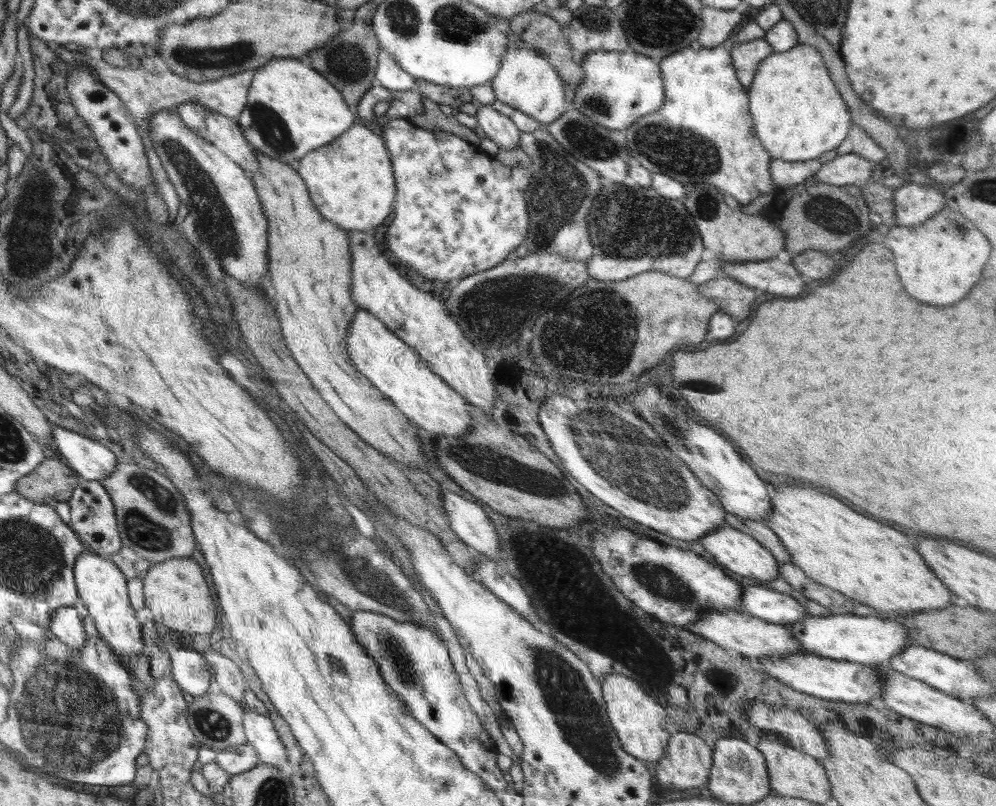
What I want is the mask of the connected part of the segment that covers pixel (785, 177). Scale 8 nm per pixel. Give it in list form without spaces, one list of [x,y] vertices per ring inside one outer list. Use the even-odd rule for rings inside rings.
[[[820,157],[802,162],[786,162],[782,159],[772,158],[769,164],[771,181],[777,190],[800,185],[810,178],[813,178],[813,174],[817,173],[823,164],[820,161]]]

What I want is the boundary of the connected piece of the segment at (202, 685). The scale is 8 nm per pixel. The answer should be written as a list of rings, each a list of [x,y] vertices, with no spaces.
[[[171,650],[171,675],[183,692],[193,697],[213,688],[211,667],[198,650]]]

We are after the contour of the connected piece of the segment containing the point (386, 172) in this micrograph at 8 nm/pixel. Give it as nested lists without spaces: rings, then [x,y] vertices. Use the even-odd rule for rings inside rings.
[[[356,123],[338,140],[322,146],[314,152],[309,152],[295,163],[297,173],[306,183],[314,209],[326,220],[347,231],[368,230],[368,228],[378,226],[390,214],[394,194],[396,194],[394,170],[390,170],[392,166],[388,164],[388,160],[390,160],[388,149],[384,146],[384,140],[380,136],[376,136],[374,132],[370,132],[368,128],[362,123]]]

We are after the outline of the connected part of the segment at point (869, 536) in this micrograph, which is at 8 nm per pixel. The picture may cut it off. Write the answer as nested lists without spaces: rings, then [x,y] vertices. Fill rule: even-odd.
[[[782,486],[780,490],[774,488],[770,490],[771,515],[766,524],[778,535],[782,546],[790,554],[790,563],[804,572],[811,580],[817,584],[822,584],[828,588],[839,590],[852,601],[858,601],[874,608],[876,611],[884,613],[890,612],[890,615],[898,613],[914,614],[934,609],[944,609],[950,606],[953,592],[946,590],[946,586],[932,576],[930,568],[926,566],[924,558],[916,554],[914,542],[880,522],[868,520],[848,506],[844,506],[840,500],[826,496],[814,488],[796,488],[796,486]]]

